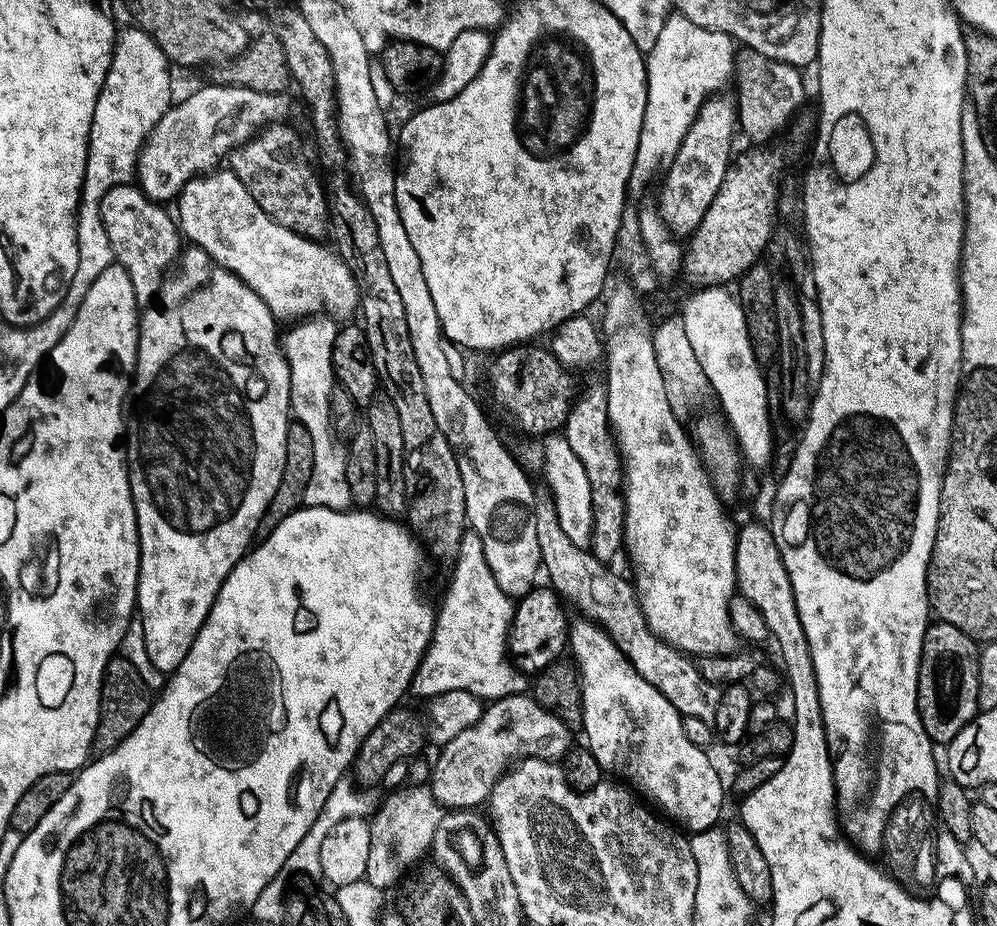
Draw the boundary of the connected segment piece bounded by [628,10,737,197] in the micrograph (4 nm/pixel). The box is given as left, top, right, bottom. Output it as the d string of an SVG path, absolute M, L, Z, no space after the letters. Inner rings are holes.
M669 11L666 26L662 26L662 34L658 34L658 42L654 42L654 50L646 54L646 114L642 122L642 134L638 138L638 154L634 156L634 170L628 183L629 193L633 197L642 195L648 183L657 179L662 165L672 161L706 101L723 93L720 91L727 84L729 87L734 76L736 54L734 41L725 32L706 30L690 22L690 18L680 11Z

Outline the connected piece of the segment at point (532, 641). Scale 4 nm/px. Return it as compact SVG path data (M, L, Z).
M533 587L531 592L519 597L508 634L507 655L511 663L525 674L541 672L548 664L561 659L568 648L570 620L564 617L565 605L551 587L540 587Z

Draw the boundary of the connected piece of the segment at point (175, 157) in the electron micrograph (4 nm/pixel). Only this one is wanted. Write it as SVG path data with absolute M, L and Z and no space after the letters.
M209 82L205 88L190 93L181 104L180 101L173 103L162 118L158 118L136 157L135 183L146 198L157 202L175 201L186 182L217 171L223 156L224 159L231 157L235 148L243 148L244 143L261 130L279 125L288 112L284 98L274 92Z

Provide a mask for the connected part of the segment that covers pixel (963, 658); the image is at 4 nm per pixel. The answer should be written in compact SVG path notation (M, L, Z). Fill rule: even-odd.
M929 623L924 631L916 705L922 726L933 745L947 746L978 715L978 658L980 648L958 626Z

